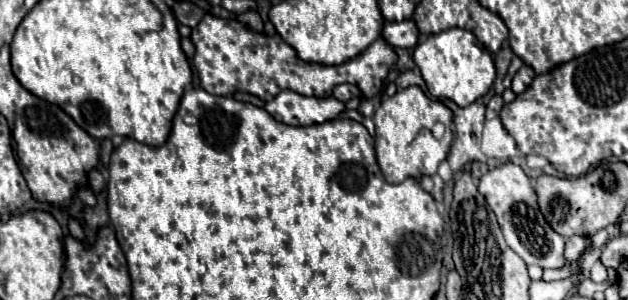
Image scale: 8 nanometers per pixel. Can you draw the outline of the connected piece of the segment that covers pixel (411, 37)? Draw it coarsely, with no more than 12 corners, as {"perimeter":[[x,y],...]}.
{"perimeter":[[413,19],[385,23],[383,39],[395,49],[415,47]]}

